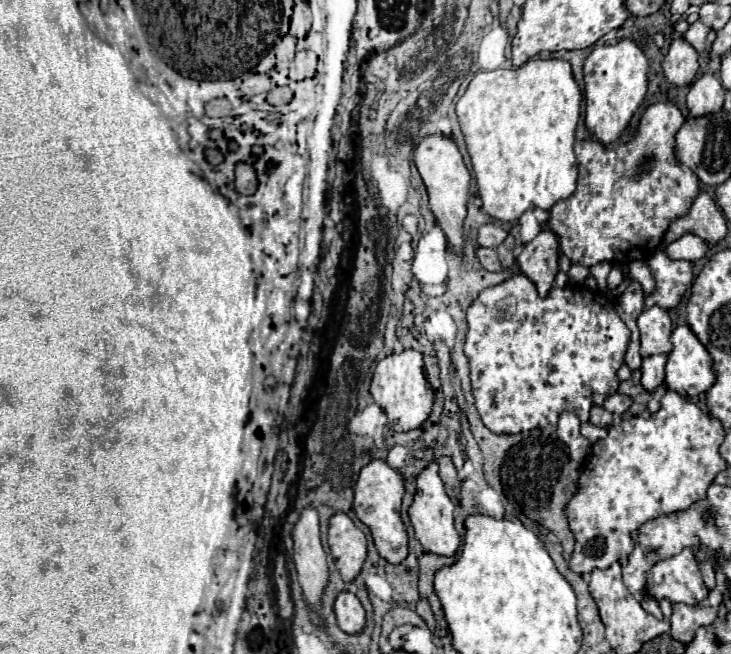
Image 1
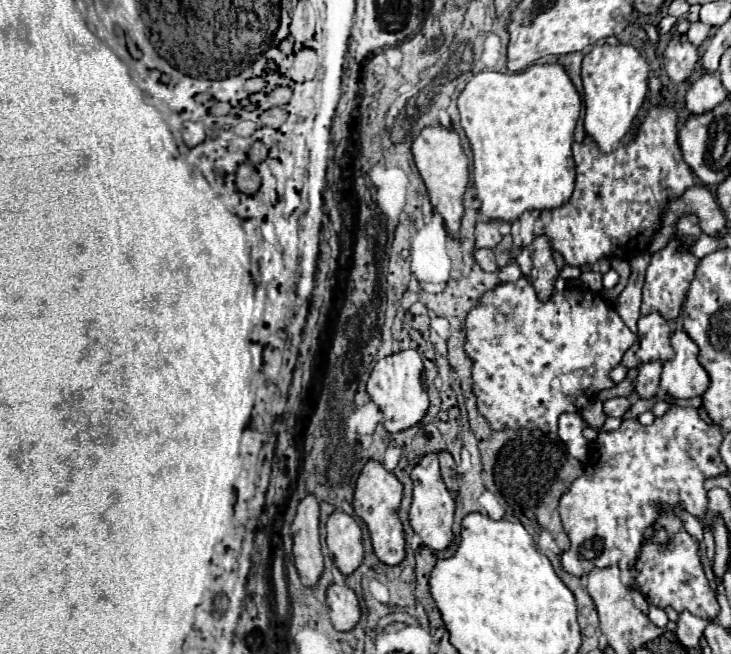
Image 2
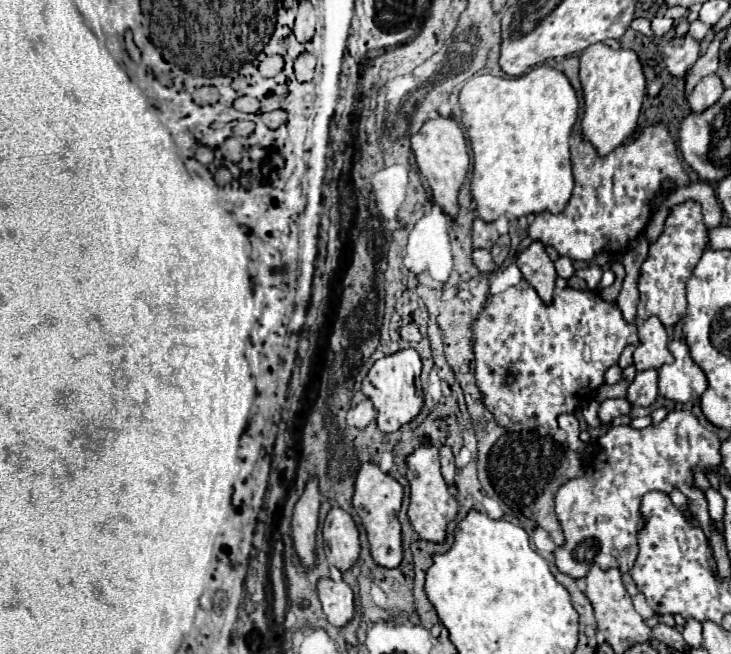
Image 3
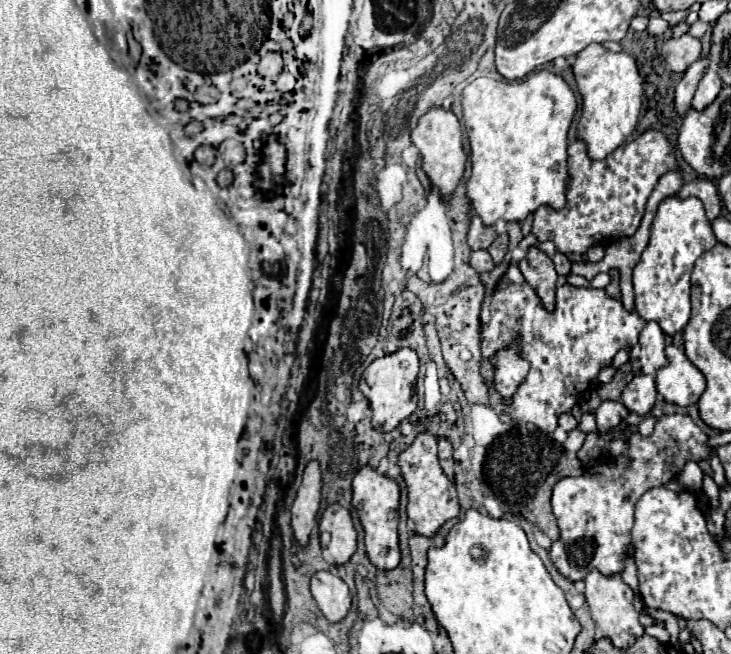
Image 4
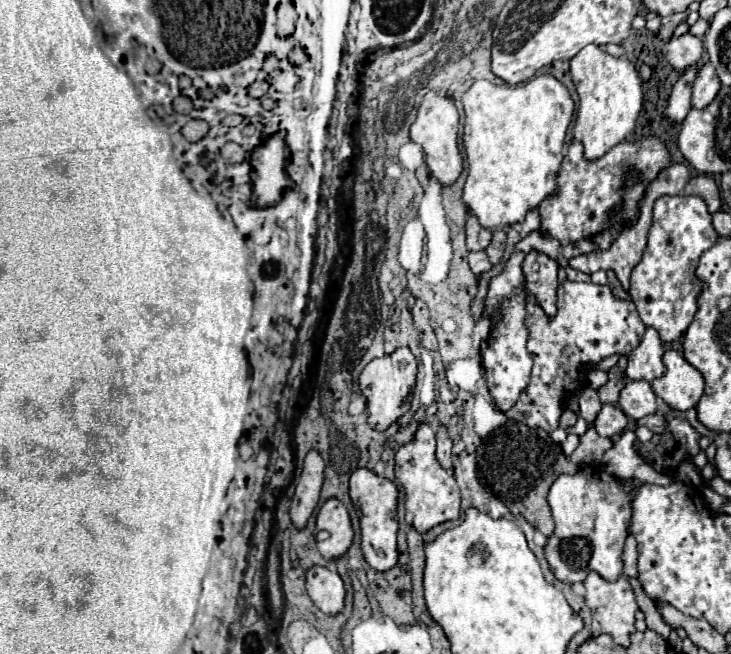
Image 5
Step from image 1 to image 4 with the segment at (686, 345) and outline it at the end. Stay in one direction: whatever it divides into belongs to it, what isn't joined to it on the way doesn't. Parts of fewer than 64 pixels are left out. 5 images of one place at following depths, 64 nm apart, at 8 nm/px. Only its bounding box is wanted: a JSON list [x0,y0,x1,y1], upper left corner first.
[656,348,706,406]

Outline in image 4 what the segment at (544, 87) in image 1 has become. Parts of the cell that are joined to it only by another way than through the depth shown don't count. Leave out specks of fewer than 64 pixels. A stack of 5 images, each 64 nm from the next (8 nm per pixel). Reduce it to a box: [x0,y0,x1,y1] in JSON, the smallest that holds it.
[462,70,576,226]

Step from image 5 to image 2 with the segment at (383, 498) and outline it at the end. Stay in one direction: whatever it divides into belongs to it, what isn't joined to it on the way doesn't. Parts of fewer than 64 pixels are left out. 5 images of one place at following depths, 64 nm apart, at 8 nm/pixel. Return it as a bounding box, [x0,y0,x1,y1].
[354,460,404,566]

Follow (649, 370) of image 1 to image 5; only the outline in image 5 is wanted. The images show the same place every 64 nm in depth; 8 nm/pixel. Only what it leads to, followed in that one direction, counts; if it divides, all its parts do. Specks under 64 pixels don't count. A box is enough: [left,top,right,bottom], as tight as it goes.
[620,380,658,422]

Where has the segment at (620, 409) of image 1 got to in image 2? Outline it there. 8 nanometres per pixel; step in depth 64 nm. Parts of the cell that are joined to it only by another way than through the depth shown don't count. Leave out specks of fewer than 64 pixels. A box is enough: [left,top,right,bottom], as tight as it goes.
[604,398,630,418]

